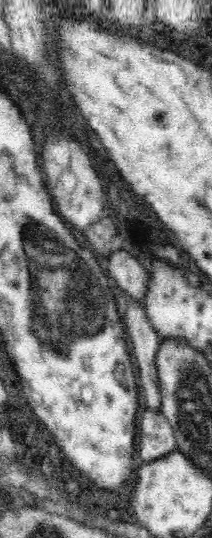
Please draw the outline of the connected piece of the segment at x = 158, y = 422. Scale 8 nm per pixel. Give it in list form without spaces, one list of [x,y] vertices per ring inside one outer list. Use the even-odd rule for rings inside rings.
[[[147,406],[141,418],[142,443],[138,456],[153,461],[178,449],[174,429],[164,413]]]

